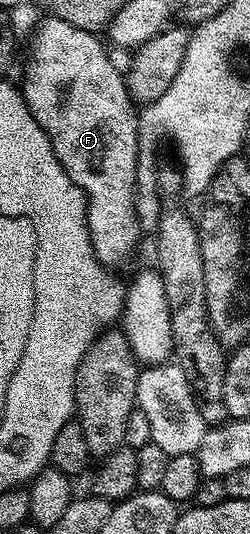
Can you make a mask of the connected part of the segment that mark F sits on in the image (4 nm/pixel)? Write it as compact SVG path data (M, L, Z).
M47 16L44 19L31 38L27 79L21 82L23 98L45 136L49 136L49 144L53 144L53 152L61 168L65 168L69 180L73 180L87 198L87 227L97 260L108 268L123 266L130 260L135 245L141 239L135 211L135 177L139 163L137 106L127 90L124 71L115 67L114 60L107 55L108 47L99 43L99 34L73 28L73 24L60 18Z

